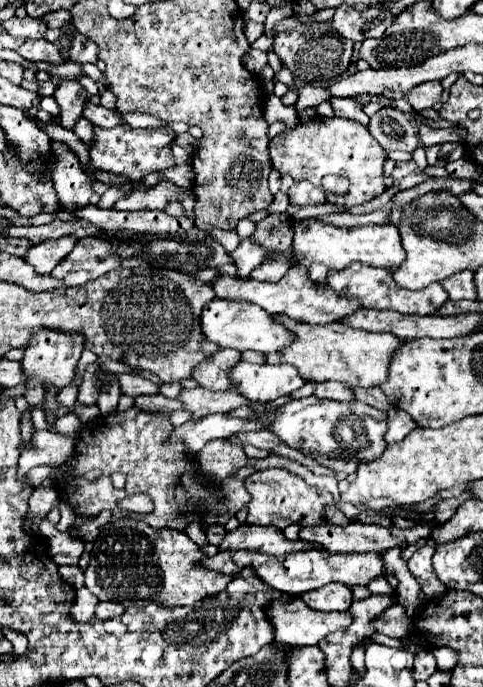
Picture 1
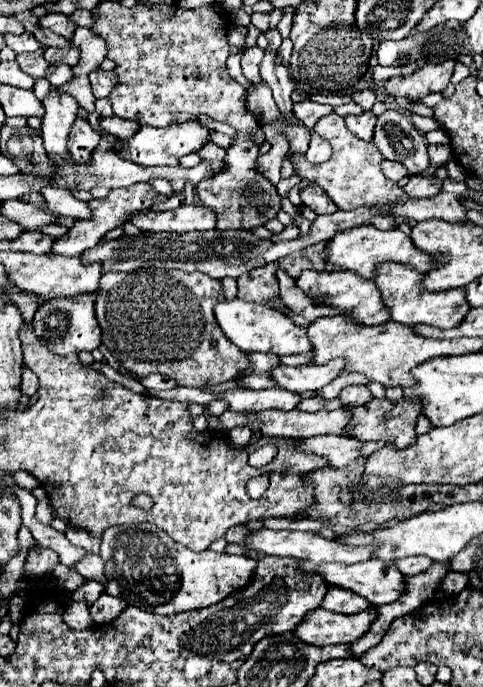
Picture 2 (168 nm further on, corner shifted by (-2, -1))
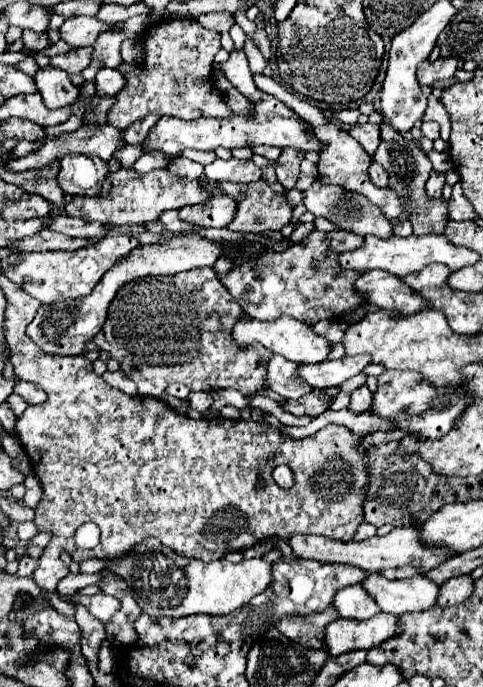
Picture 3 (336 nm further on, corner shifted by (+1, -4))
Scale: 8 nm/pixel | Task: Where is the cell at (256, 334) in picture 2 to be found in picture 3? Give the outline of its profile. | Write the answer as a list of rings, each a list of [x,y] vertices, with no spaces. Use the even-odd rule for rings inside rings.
[[[282,315],[280,319],[272,319],[272,321],[256,321],[256,319],[242,319],[240,323],[236,323],[234,331],[232,331],[232,337],[236,339],[236,345],[240,347],[246,347],[246,345],[252,345],[252,343],[260,343],[264,345],[266,349],[270,349],[272,353],[278,353],[290,361],[296,361],[296,363],[322,363],[328,359],[330,351],[332,351],[332,345],[326,337],[322,335],[316,335],[314,329],[304,323],[304,321],[296,321],[288,315]]]

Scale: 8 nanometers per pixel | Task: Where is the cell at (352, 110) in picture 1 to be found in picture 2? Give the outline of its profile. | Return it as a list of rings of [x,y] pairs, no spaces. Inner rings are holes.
[[[363,112],[359,116],[345,116],[345,122],[347,122],[347,128],[363,138],[363,140],[371,140],[373,138],[373,128],[375,128],[375,122],[377,122],[377,116],[373,112]]]

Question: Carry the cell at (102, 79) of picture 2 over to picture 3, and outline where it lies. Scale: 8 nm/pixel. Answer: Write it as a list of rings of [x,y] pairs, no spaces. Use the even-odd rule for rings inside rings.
[[[100,69],[96,73],[96,91],[98,95],[116,95],[122,91],[122,87],[126,85],[126,79],[120,71],[116,69]]]

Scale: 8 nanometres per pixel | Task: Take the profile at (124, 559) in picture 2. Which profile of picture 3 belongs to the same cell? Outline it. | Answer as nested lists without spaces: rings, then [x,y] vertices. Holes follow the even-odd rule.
[[[146,539],[124,563],[106,565],[114,573],[120,573],[130,587],[136,587],[142,611],[154,617],[186,617],[194,613],[228,615],[272,583],[272,565],[264,559],[244,559],[242,563],[220,559],[202,563],[198,559],[174,555],[174,551],[168,551],[158,539]]]

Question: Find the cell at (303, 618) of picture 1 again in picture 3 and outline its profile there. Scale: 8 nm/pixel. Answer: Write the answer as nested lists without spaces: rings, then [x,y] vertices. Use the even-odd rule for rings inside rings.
[[[378,613],[366,621],[338,619],[326,627],[326,649],[332,657],[338,657],[356,649],[374,649],[386,639],[400,633],[400,617]]]

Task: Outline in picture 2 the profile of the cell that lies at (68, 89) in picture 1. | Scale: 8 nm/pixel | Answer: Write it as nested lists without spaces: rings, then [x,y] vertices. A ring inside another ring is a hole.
[[[77,116],[71,128],[71,140],[69,140],[69,148],[71,148],[71,156],[75,156],[75,162],[83,164],[89,160],[91,152],[97,148],[99,144],[99,132],[89,124],[87,118]]]

